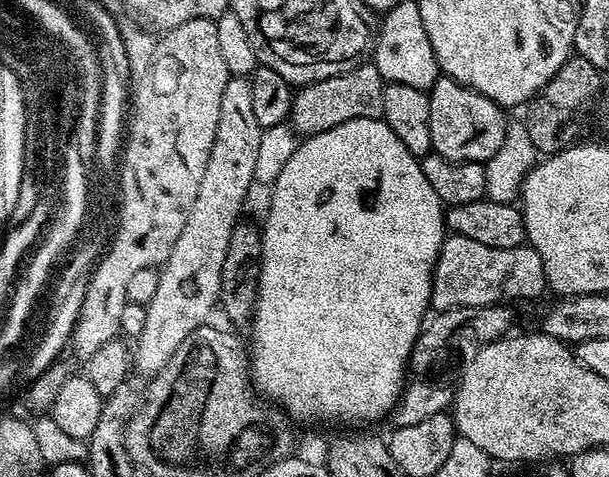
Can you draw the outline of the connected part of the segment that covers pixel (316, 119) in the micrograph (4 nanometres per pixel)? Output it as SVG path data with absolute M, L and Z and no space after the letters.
M373 63L361 64L352 66L338 76L301 85L295 91L288 120L299 137L315 136L324 130L332 130L332 126L340 126L340 122L356 118L376 120L381 117L384 110L384 81Z

